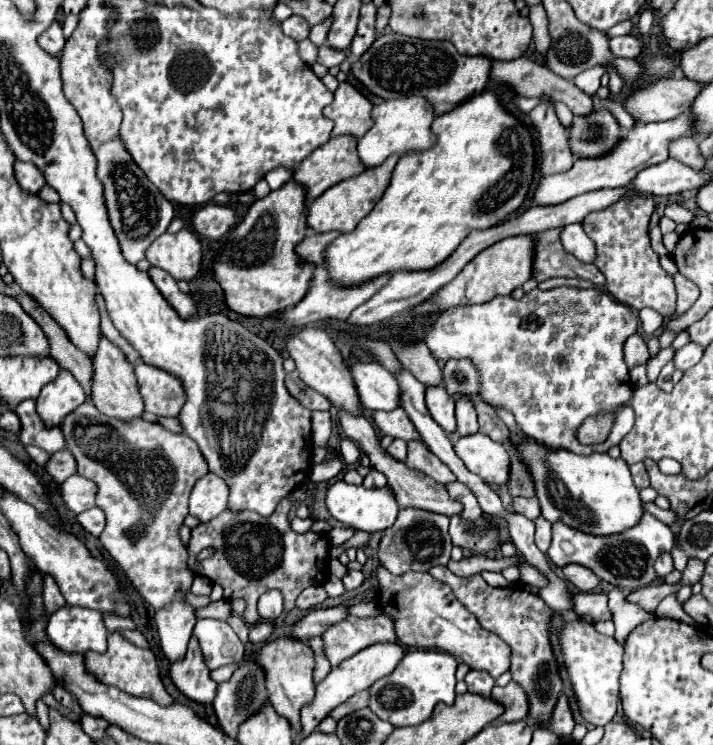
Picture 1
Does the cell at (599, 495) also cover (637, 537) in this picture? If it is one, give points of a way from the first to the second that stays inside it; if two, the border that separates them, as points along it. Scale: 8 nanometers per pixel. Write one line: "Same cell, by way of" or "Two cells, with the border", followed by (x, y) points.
Two cells, with the border (578, 531), (584, 532), (585, 535), (597, 537), (620, 535), (622, 532), (627, 532), (637, 527), (640, 520), (643, 519), (645, 512)

